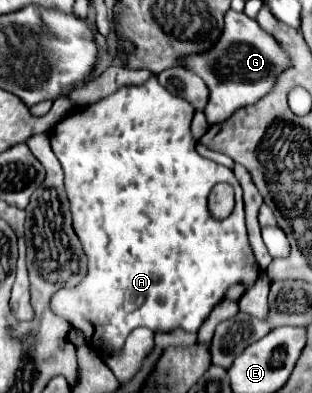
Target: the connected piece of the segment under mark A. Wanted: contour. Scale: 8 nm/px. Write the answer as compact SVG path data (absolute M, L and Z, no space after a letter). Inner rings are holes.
M153 75L147 83L143 85L131 85L131 87L123 87L117 93L87 105L83 109L79 109L77 113L73 113L71 117L67 117L65 121L61 121L55 131L51 133L51 147L57 155L57 159L63 165L65 171L65 191L67 197L71 201L71 213L73 213L73 227L77 237L83 243L83 249L87 253L89 259L89 273L87 277L81 281L79 287L75 289L59 289L53 295L51 307L55 313L67 317L71 321L71 325L75 329L79 329L87 343L91 347L99 347L99 345L109 345L111 349L121 349L125 343L125 337L135 329L135 327L147 327L151 331L171 331L177 327L183 327L185 331L197 331L201 327L201 323L207 319L207 315L211 313L211 309L223 299L225 291L233 285L233 283L245 283L245 287L251 287L255 283L255 279L259 277L259 267L255 263L253 251L249 247L247 241L247 229L245 229L245 213L243 213L243 199L241 199L241 185L237 183L235 175L231 169L217 165L209 159L203 159L197 151L195 151L195 139L191 135L191 119L193 119L195 109L191 109L191 105L187 105L187 101L183 101L183 97L175 97L171 93L167 93L167 89L163 89L157 81L157 77ZM217 183L229 183L235 189L235 207L233 213L223 219L217 221L209 215L207 211L207 193L211 191L211 187L215 187Z

